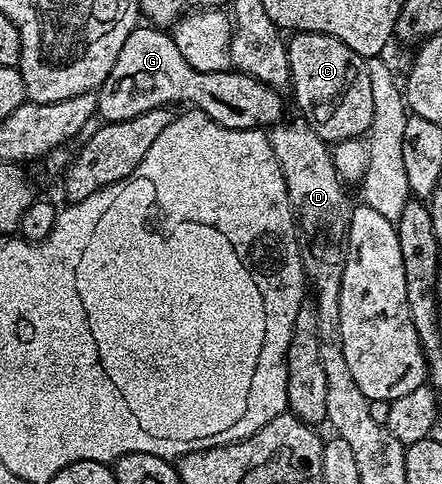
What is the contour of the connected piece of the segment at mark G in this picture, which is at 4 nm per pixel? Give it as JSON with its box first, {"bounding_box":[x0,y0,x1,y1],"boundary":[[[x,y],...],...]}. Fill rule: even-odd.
{"bounding_box":[97,26,284,130],"boundary":[[[136,26],[125,38],[125,46],[121,46],[121,54],[117,54],[117,62],[113,62],[113,70],[97,95],[98,115],[107,122],[137,118],[149,110],[171,108],[175,104],[190,106],[233,130],[267,130],[284,119],[283,100],[279,97],[282,95],[276,89],[244,72],[202,72],[189,66],[181,50],[177,50],[174,35],[154,26]]]}

